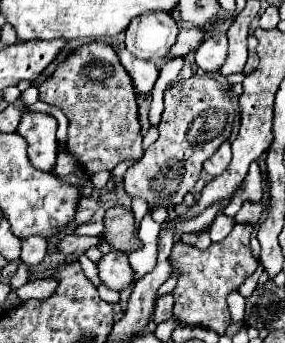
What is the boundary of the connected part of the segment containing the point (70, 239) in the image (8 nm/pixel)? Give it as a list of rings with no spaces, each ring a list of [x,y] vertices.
[[[67,235],[57,241],[57,251],[63,253],[67,259],[85,253],[91,245],[97,245],[99,237],[79,237],[79,235]]]

